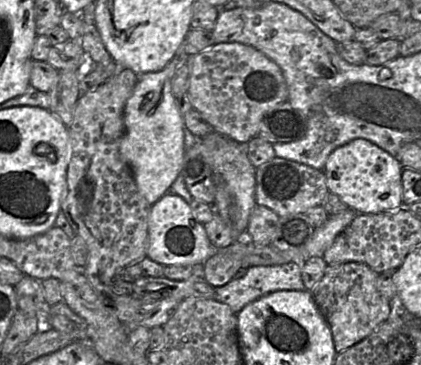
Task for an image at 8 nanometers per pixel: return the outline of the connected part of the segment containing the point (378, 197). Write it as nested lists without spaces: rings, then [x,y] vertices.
[[[365,139],[336,148],[327,158],[323,173],[328,190],[358,214],[398,210],[402,202],[403,166],[397,157]]]

